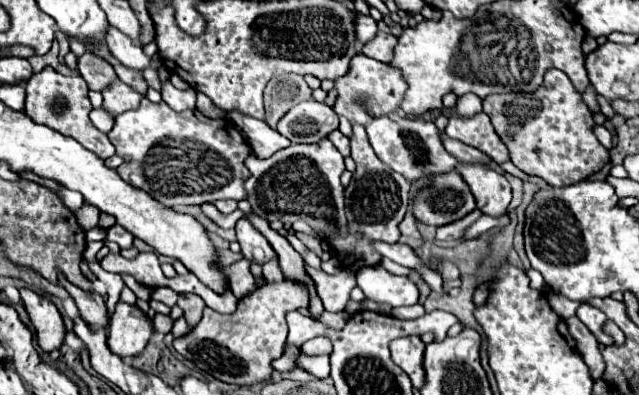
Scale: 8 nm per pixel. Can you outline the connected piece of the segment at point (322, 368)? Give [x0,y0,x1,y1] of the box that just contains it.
[298,353,330,379]

